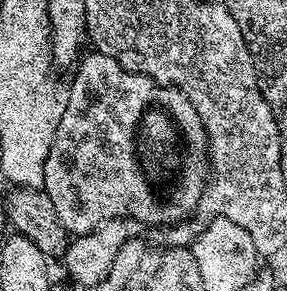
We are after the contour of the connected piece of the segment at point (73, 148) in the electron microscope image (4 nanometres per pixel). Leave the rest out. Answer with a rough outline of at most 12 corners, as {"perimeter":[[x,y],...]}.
{"perimeter":[[84,53],[42,189],[68,235],[160,211],[134,182],[131,98],[186,96]]}

